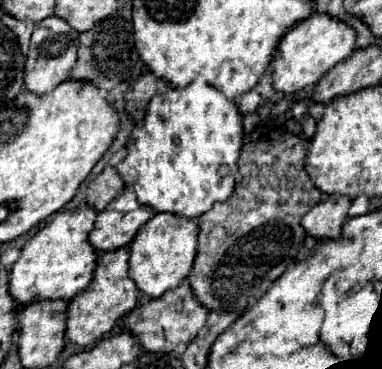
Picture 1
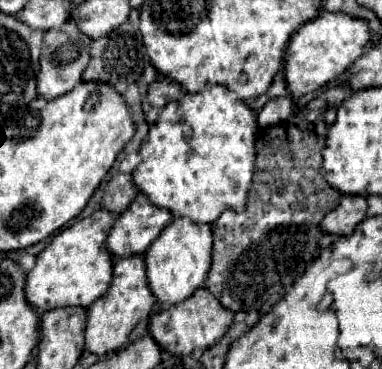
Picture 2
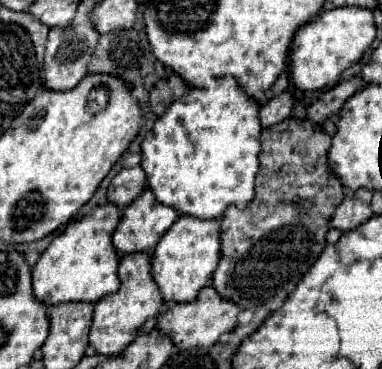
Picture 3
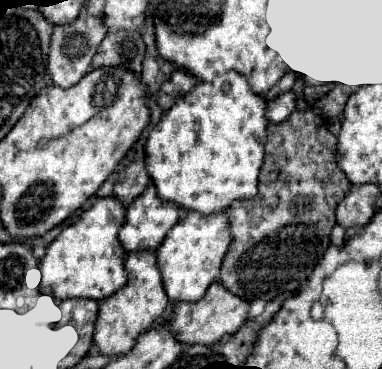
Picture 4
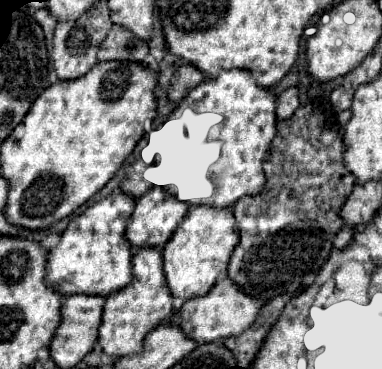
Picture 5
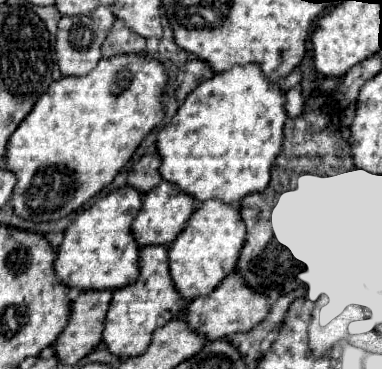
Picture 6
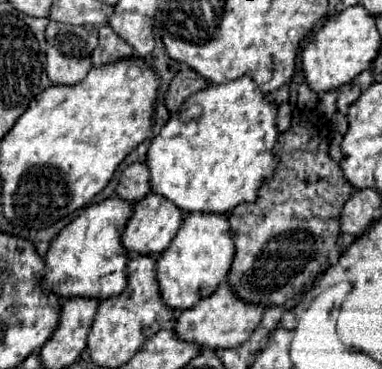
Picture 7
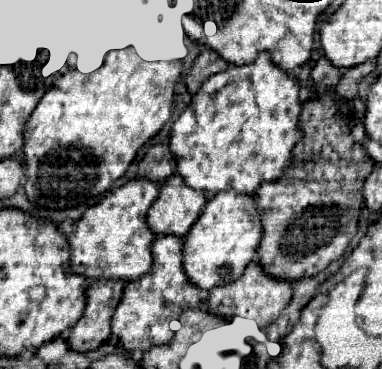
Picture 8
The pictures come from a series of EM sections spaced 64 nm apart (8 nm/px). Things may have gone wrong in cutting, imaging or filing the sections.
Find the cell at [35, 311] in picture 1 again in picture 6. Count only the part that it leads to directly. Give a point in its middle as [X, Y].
[89, 313]

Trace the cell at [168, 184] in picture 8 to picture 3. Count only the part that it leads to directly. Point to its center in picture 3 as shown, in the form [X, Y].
[144, 221]

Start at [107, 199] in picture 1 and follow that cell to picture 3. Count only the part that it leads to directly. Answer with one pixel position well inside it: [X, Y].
[130, 184]

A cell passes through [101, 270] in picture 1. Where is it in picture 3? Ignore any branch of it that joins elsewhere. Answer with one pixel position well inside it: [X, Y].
[118, 317]

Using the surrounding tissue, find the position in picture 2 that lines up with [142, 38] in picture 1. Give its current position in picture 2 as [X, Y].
[147, 47]

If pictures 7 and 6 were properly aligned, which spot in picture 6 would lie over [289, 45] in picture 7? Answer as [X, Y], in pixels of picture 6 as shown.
[303, 27]

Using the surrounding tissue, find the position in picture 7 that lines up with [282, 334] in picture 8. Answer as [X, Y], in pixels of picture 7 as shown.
[261, 351]

